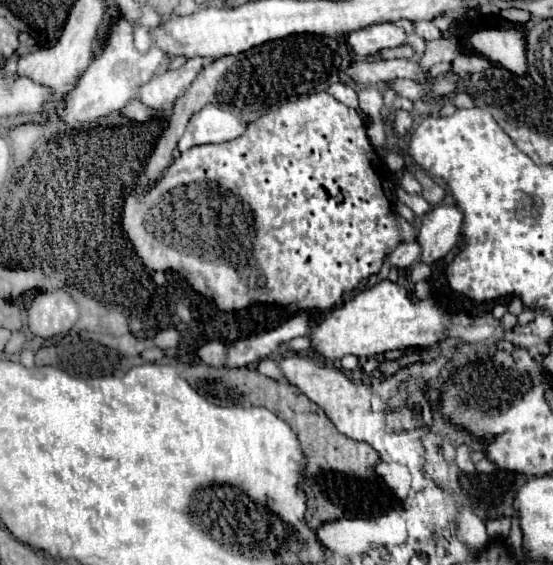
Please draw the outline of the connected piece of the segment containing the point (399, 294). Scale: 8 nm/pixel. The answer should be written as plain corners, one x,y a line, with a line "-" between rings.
382,280
376,286
358,292
356,298
344,306
332,310
318,326
312,328
310,338
314,350
328,360
340,360
346,354
356,358
370,358
388,350
434,346
446,338
446,328
450,322
452,316
432,298
420,300
404,286

